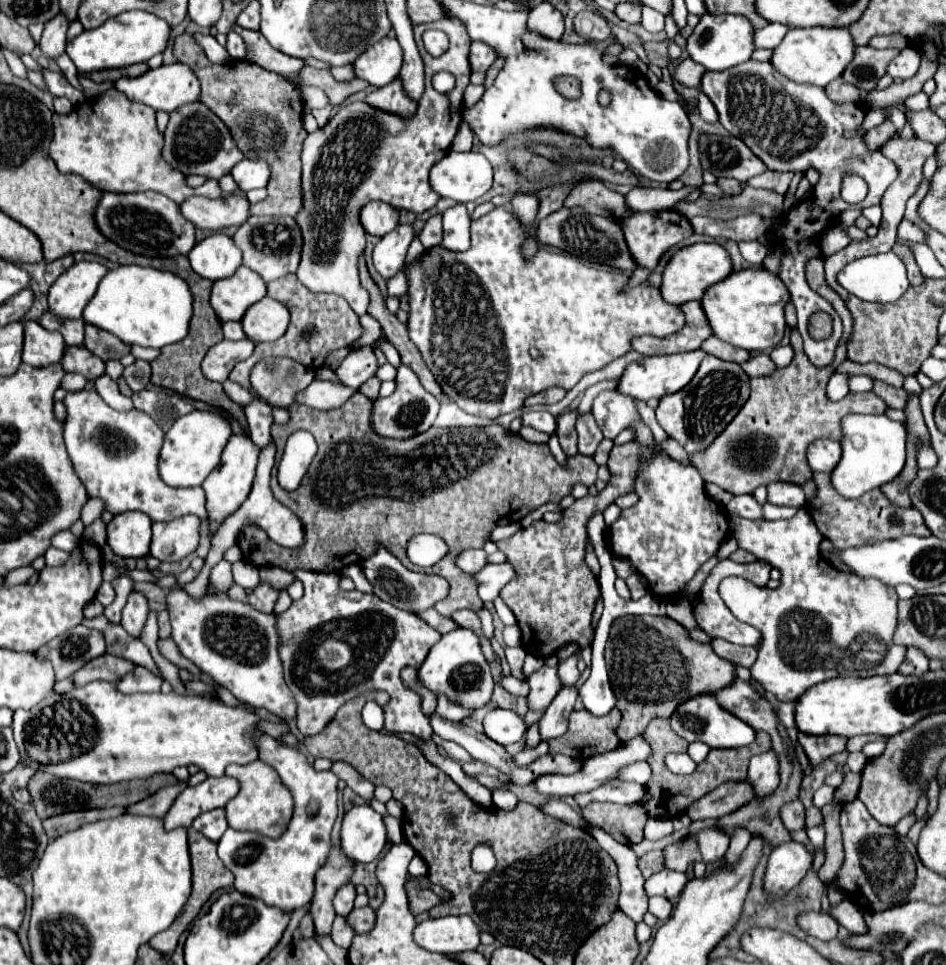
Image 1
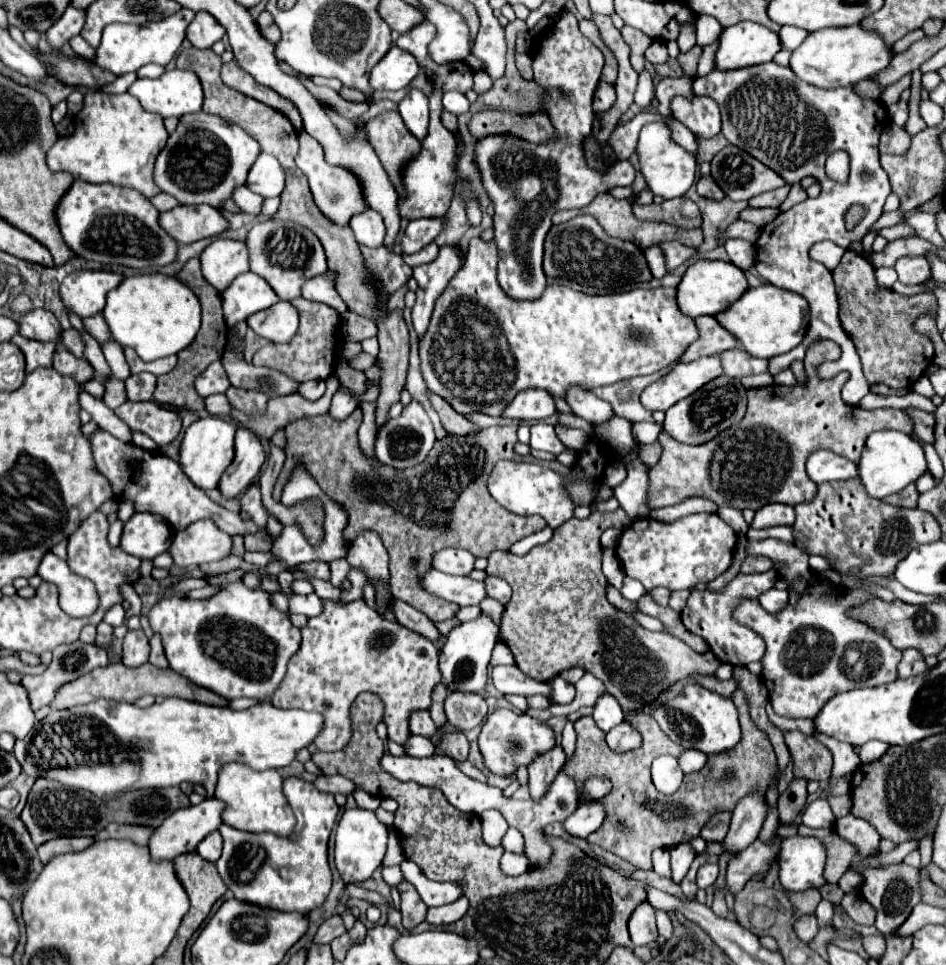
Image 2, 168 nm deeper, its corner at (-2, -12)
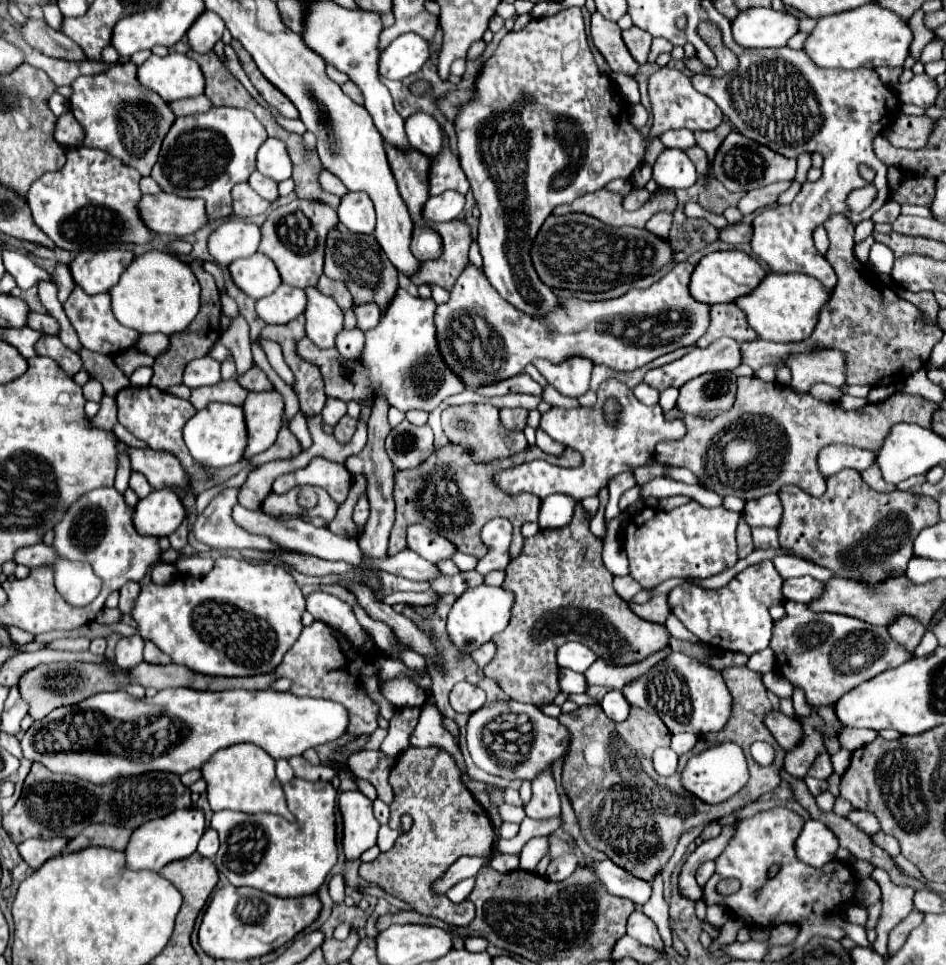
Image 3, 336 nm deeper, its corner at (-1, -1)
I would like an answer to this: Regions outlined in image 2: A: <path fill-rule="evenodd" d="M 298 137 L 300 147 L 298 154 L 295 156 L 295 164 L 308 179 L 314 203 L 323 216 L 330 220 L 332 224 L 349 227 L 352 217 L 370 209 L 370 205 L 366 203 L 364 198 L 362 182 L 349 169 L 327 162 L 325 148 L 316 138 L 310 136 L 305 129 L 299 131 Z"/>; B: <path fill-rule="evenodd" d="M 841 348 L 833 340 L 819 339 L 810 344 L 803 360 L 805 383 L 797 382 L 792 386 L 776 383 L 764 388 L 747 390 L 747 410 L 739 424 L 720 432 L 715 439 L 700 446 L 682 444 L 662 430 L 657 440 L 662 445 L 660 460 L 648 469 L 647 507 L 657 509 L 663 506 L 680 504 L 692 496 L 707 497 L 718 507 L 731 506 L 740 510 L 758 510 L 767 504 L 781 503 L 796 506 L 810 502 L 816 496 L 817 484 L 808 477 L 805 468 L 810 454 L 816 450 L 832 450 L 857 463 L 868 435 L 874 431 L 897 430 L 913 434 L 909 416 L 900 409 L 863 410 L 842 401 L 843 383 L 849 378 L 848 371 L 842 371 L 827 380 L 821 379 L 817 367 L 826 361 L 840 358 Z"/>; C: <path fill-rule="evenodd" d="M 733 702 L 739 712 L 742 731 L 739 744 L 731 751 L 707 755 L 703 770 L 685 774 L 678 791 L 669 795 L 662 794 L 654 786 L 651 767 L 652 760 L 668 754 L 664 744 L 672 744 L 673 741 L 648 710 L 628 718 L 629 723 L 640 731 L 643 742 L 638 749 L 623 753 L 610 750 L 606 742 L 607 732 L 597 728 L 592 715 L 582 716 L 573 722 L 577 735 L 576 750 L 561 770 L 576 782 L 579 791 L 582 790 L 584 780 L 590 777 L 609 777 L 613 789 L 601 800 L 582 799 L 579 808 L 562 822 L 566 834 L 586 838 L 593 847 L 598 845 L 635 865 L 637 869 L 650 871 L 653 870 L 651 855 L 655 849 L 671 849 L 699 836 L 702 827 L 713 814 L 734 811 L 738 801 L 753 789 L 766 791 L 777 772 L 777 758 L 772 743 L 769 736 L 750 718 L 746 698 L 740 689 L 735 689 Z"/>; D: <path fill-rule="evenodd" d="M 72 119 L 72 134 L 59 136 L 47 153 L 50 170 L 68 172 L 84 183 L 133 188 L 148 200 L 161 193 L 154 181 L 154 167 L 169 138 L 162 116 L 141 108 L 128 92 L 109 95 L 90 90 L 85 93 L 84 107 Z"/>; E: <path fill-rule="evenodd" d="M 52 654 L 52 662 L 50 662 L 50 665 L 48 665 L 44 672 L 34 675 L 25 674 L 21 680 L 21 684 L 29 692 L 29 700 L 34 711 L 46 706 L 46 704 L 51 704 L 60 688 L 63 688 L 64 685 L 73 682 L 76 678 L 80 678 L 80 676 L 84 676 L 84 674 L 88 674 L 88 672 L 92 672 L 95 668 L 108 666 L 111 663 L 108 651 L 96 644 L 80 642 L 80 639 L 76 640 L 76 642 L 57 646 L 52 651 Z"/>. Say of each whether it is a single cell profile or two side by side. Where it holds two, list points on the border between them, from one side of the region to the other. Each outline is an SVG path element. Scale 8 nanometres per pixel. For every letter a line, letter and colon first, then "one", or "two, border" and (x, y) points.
A: one
B: one
C: two, border (601, 800), (606, 808), (605, 818), (586, 838)
D: one
E: one

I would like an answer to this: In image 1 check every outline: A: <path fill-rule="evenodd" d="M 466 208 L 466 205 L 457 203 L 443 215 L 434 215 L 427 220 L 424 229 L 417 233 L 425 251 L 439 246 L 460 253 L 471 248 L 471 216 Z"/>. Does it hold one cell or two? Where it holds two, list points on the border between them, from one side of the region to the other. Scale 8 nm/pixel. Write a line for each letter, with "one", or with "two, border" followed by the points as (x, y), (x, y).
A: two, border (441, 215), (442, 236), (439, 245)

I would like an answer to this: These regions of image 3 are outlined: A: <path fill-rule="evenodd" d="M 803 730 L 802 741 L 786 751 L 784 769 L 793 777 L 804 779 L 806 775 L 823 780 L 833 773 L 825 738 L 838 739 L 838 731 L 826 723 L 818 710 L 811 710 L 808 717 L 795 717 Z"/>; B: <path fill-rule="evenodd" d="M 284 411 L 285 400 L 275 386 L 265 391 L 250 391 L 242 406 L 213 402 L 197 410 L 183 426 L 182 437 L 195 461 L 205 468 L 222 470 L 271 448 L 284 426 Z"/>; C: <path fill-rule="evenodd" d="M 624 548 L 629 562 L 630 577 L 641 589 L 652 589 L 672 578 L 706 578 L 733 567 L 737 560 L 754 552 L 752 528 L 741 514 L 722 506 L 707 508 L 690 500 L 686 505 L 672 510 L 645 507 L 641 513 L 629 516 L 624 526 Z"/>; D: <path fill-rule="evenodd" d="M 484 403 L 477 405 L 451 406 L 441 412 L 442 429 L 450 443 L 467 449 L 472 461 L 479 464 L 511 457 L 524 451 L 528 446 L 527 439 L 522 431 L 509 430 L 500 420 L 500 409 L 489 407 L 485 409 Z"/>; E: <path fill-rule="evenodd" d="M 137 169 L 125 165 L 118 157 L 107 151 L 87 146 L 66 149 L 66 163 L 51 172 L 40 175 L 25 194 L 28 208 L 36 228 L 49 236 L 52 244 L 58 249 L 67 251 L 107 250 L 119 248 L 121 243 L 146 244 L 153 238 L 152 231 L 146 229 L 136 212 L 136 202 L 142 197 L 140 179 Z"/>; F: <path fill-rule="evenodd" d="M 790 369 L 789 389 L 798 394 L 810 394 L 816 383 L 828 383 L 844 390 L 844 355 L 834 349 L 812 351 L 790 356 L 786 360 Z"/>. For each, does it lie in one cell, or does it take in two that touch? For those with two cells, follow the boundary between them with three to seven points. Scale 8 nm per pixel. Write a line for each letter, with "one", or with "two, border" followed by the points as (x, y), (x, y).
A: two, border (826, 753), (822, 752), (814, 759), (806, 770), (806, 774)
B: two, border (242, 406), (247, 431), (244, 458)
C: two, border (740, 515), (735, 527), (735, 541), (739, 557)
D: one
E: one
F: one

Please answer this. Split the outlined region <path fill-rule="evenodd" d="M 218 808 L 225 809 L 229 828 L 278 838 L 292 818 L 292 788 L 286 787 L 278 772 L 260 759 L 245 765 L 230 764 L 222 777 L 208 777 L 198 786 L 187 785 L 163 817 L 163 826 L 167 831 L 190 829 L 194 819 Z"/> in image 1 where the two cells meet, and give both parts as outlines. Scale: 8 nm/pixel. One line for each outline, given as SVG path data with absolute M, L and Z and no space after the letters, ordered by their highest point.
M257 759L250 764L230 764L224 775L239 780L240 790L234 799L225 806L226 820L229 828L235 830L258 832L269 838L278 838L287 829L293 813L292 788L286 787L274 768Z
M226 775L208 777L198 786L187 785L163 817L165 830L190 829L198 816L218 808L225 809L226 803L234 799L239 790L239 780Z

